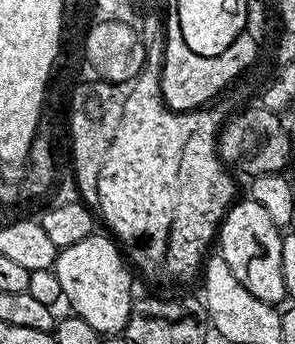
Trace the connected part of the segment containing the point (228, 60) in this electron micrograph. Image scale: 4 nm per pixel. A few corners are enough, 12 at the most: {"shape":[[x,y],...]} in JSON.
{"shape":[[164,27],[161,97],[194,111],[234,85],[259,44],[241,33],[219,56]]}

